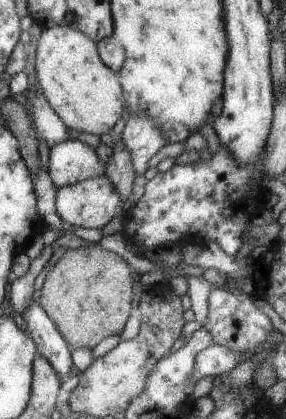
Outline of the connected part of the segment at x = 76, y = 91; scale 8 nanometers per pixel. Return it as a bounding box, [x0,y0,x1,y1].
[33,25,124,136]

